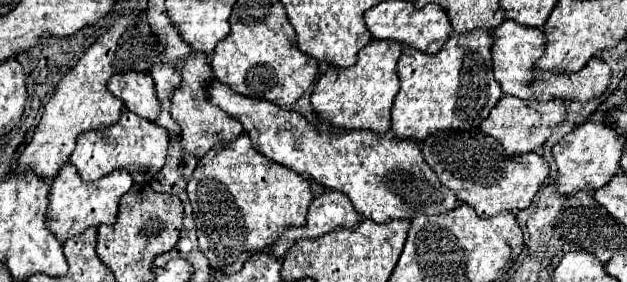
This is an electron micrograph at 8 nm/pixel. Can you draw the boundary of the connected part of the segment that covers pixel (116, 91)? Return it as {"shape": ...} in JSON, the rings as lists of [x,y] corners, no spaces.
{"shape":[[[125,72],[115,74],[107,82],[107,88],[113,96],[121,98],[127,110],[135,112],[141,118],[155,122],[157,114],[161,112],[161,102],[157,100],[157,92],[153,86],[153,78],[141,72]]]}

